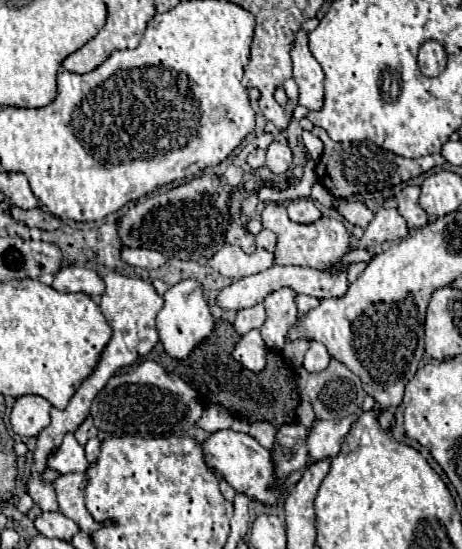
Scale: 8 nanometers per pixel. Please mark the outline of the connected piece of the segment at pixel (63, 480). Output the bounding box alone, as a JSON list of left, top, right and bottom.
[53,471,99,533]

